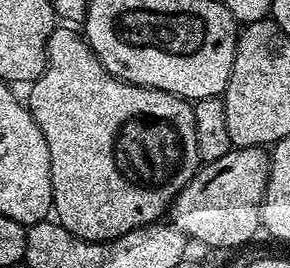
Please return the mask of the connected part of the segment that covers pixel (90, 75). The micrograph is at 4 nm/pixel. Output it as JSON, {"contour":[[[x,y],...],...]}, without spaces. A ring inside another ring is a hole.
{"contour":[[[56,26],[53,34],[49,34],[47,65],[43,73],[36,80],[31,81],[29,85],[31,93],[25,96],[25,103],[45,138],[45,146],[49,146],[49,170],[53,186],[51,203],[54,219],[62,224],[65,230],[69,230],[82,240],[92,240],[93,242],[116,240],[119,236],[129,234],[134,228],[144,228],[146,224],[156,223],[162,217],[159,215],[162,212],[164,215],[170,209],[175,196],[194,178],[201,167],[201,161],[197,154],[197,126],[193,126],[193,107],[182,96],[174,96],[165,90],[146,88],[118,80],[116,76],[109,74],[109,70],[105,70],[105,66],[101,66],[97,54],[93,54],[93,50],[87,45],[87,37],[76,29],[75,32],[71,28]]]}

